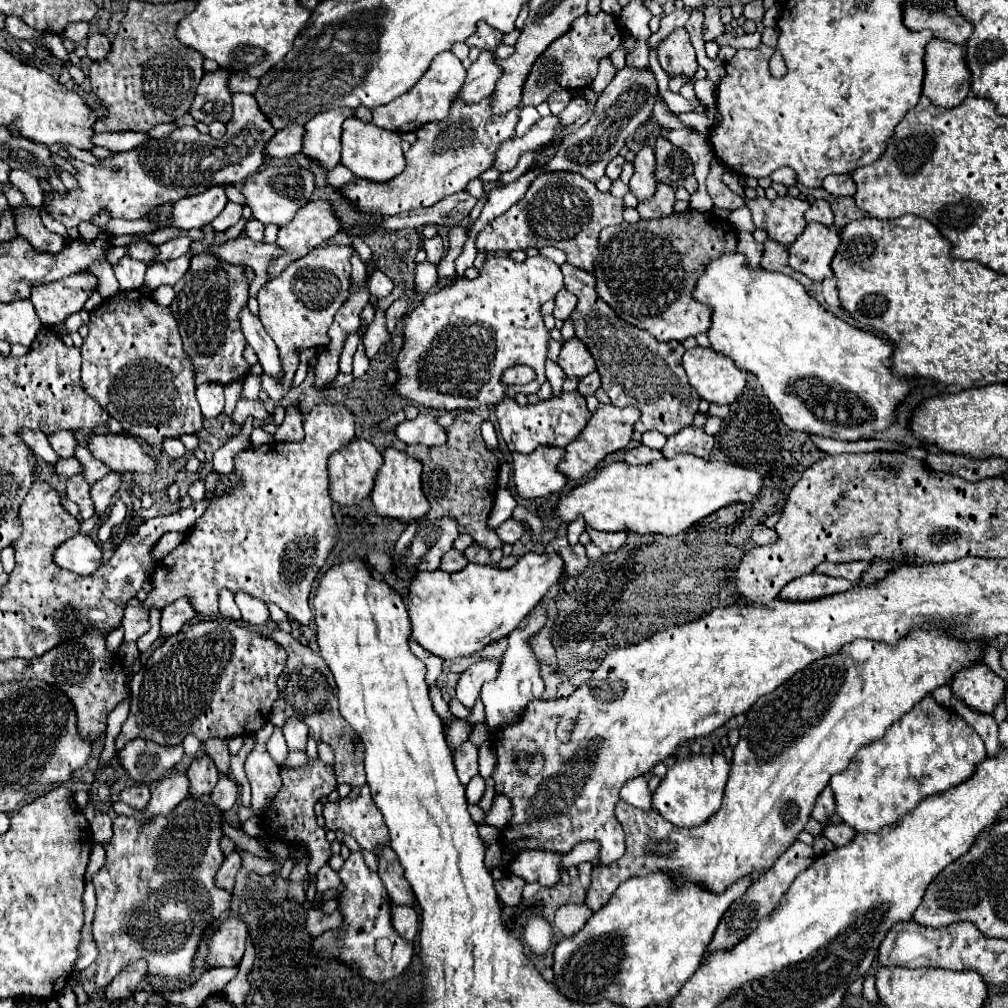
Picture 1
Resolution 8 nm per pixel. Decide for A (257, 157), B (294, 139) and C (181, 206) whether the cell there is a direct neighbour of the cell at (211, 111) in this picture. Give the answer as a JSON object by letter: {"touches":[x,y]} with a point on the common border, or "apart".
{"A":{"touches":[231,109]},"B":"apart","C":"apart"}

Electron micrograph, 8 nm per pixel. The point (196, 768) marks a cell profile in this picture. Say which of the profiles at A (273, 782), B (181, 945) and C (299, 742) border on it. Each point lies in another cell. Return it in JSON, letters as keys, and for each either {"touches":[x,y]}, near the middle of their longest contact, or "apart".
{"A":"apart","B":{"touches":[199,795]},"C":"apart"}

